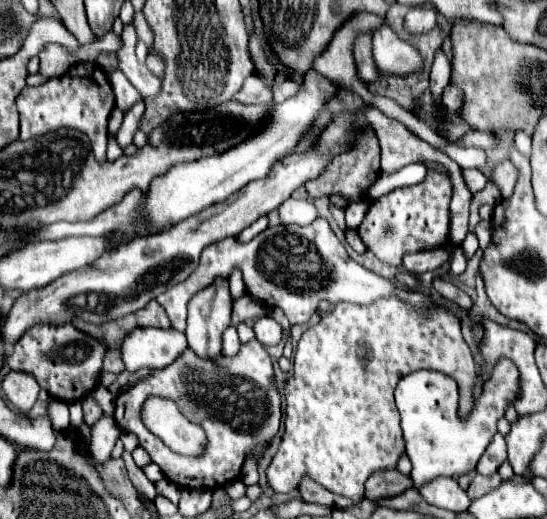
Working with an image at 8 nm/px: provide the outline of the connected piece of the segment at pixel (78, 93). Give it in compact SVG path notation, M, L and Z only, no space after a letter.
M78 64L76 68L70 68L64 76L60 78L50 78L48 82L44 82L42 86L26 86L20 96L16 98L16 106L18 106L18 114L20 114L20 140L28 140L46 132L54 132L58 128L76 128L82 130L90 142L92 142L92 152L96 156L98 162L106 160L106 142L108 142L108 132L106 132L106 124L108 124L108 116L114 108L114 92L110 86L110 80L104 74L100 74L100 68L96 64Z

